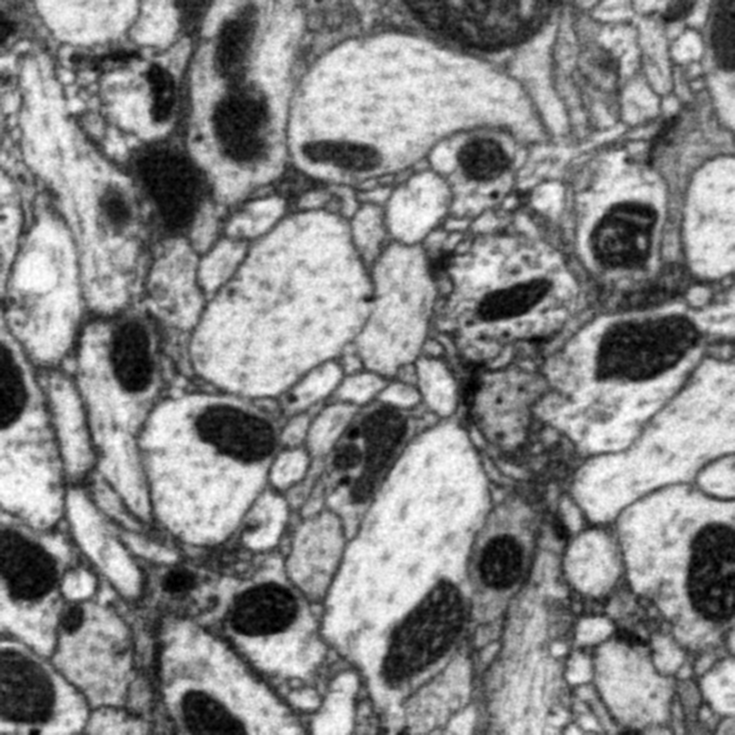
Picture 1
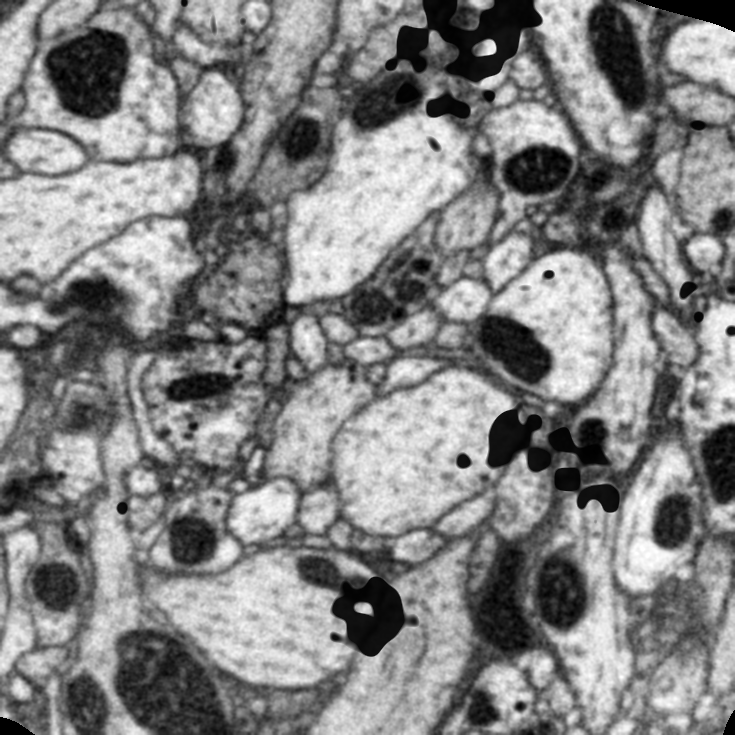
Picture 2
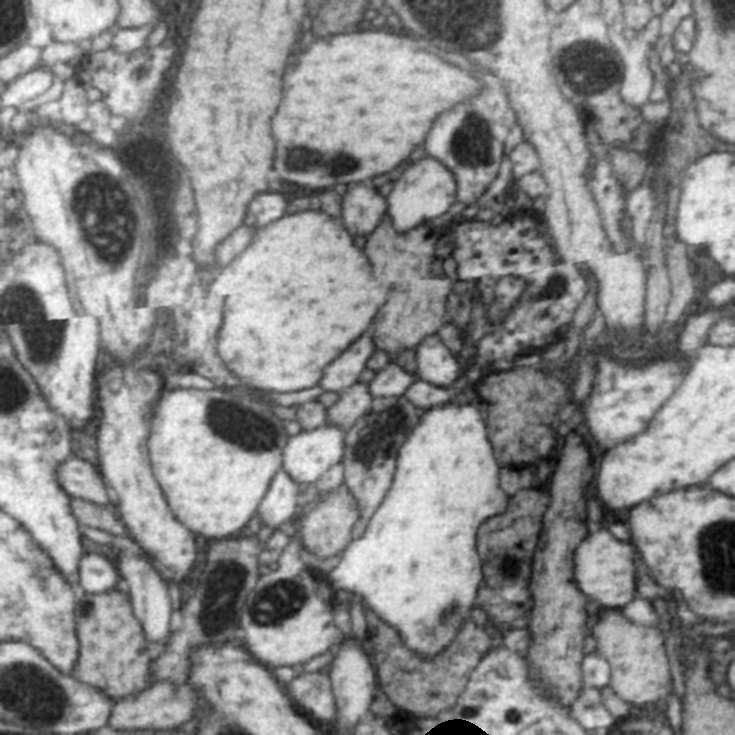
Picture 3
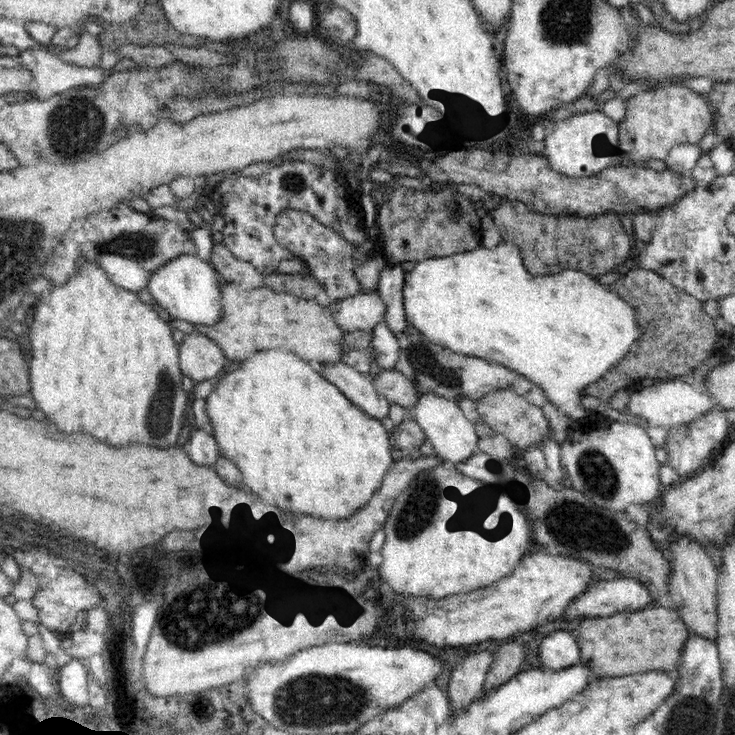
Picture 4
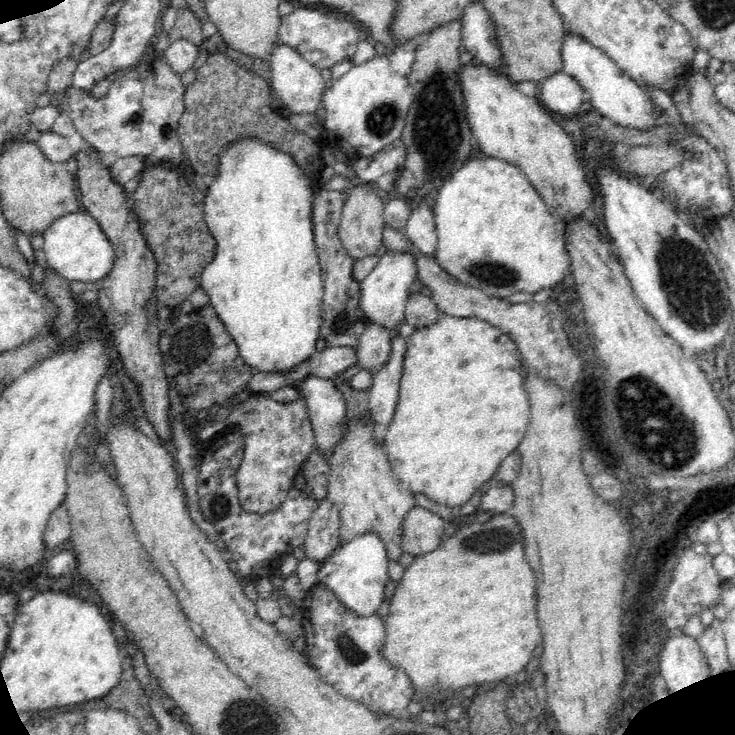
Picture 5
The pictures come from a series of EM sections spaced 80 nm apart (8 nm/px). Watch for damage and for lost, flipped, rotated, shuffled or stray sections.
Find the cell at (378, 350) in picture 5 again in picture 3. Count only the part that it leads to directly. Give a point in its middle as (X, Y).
(351, 405)

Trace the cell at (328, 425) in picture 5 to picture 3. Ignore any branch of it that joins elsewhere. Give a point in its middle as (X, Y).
(437, 365)

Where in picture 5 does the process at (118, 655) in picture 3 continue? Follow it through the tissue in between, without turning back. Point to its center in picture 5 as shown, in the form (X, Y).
(528, 27)

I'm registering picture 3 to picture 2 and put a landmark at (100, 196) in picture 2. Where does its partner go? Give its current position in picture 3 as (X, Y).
(684, 448)

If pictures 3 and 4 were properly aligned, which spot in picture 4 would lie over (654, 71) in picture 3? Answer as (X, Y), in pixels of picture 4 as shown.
(79, 61)

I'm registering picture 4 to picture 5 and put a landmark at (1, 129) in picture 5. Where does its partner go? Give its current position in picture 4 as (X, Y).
(723, 112)

